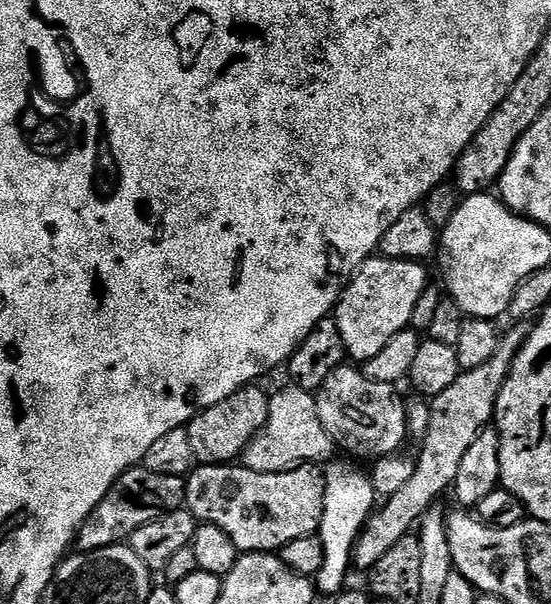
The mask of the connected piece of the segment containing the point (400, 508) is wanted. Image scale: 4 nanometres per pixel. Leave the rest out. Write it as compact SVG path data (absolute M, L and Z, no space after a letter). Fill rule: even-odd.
M515 322L512 330L502 335L499 340L499 347L485 364L480 364L472 370L464 370L457 376L457 380L453 380L453 384L449 384L449 388L445 388L445 392L441 392L436 398L430 399L431 411L429 412L429 428L425 432L425 436L421 439L423 446L419 450L419 458L415 462L415 471L413 476L409 476L409 480L397 492L386 495L387 502L378 507L368 519L366 526L360 532L359 538L356 540L353 553L353 562L356 567L360 566L363 572L370 571L373 564L377 564L377 560L381 560L381 556L385 556L385 552L389 552L389 548L393 548L393 544L397 544L397 540L401 540L406 534L412 533L423 521L423 515L436 505L435 502L443 493L450 491L457 480L457 468L461 468L461 460L467 453L469 447L472 446L473 440L477 440L477 436L485 429L492 425L495 416L495 401L501 392L501 388L507 379L507 373L511 371L513 360L517 356L517 352L525 344L525 340L531 334L531 326L527 322Z

